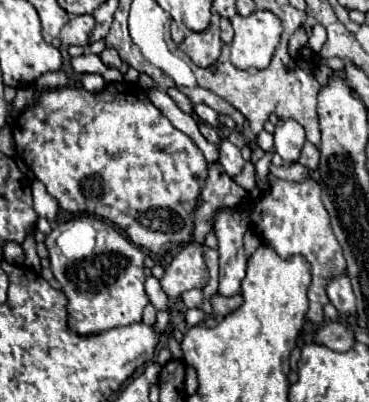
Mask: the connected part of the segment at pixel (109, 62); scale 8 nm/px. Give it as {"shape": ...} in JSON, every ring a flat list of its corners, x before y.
{"shape":[[105,48,101,52,101,60,103,60,105,66,111,66,111,68,119,68,121,66,121,58,119,58,117,50,113,50,113,48]]}

